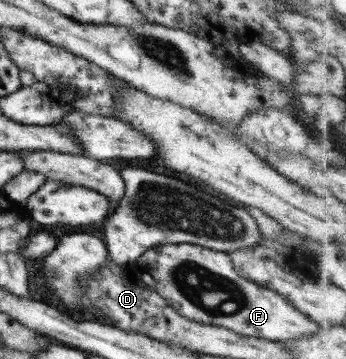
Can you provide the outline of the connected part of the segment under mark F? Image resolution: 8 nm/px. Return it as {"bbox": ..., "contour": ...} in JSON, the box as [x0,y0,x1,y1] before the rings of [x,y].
{"bbox":[143,243,321,342],"contour":[[[193,243],[158,245],[143,254],[143,266],[151,274],[157,270],[157,282],[149,282],[147,286],[164,298],[179,316],[191,322],[279,342],[303,338],[321,328],[280,294],[237,275],[227,253]]]}

